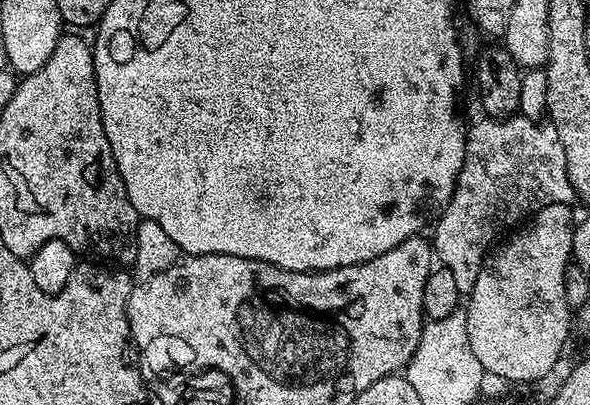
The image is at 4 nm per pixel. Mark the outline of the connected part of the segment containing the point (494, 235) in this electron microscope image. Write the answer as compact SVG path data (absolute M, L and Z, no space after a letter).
M519 114L507 120L480 118L477 124L467 125L462 170L456 179L451 198L439 213L440 221L436 224L434 235L435 259L450 270L461 294L470 294L474 290L474 282L478 282L480 268L493 245L509 230L515 229L535 214L536 204L532 204L528 196L536 196L536 188L540 188L540 180L544 180L544 168L536 172L536 164L540 164L540 156L536 156L536 152L556 152L556 156L560 156L560 147L562 142L558 142L558 130L552 123L531 120Z

